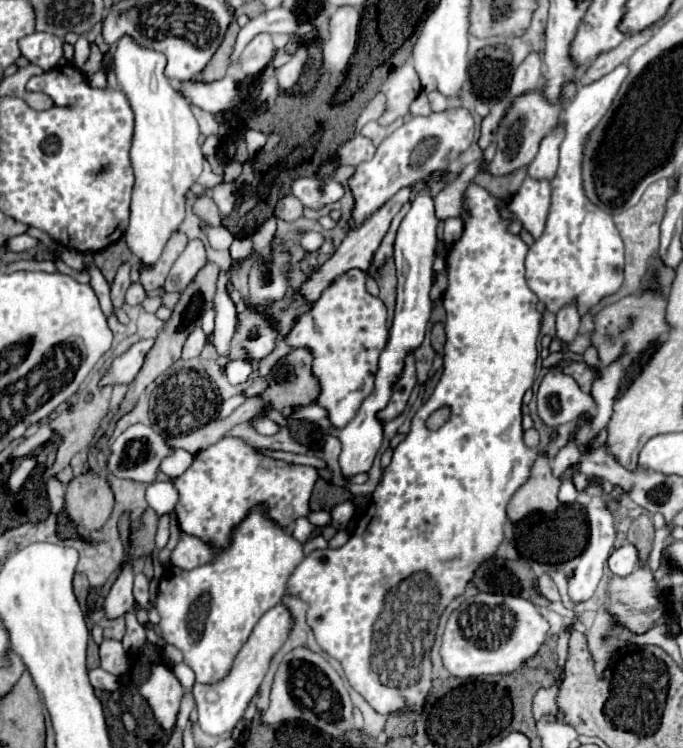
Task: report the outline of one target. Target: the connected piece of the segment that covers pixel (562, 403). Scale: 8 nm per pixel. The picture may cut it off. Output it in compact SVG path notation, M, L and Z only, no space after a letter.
M562 366L552 368L540 382L536 392L538 418L548 428L558 428L566 422L578 420L582 414L594 410L594 400L584 394L576 380L562 372Z

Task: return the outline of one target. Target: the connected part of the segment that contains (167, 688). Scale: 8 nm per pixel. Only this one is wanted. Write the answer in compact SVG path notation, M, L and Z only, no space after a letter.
M154 664L148 682L144 682L140 688L140 694L148 700L160 726L170 732L176 726L184 694L184 688L176 678L174 670L166 664Z

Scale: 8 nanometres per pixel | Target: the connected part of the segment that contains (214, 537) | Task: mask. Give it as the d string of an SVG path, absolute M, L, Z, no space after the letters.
M226 436L214 446L200 450L190 468L174 480L180 494L174 512L184 534L200 538L214 550L226 550L232 540L232 530L256 506L264 506L266 516L282 528L288 528L296 518L301 517L308 518L315 526L330 525L330 513L312 512L308 506L316 480L318 470L312 466L290 464L264 456L242 438Z

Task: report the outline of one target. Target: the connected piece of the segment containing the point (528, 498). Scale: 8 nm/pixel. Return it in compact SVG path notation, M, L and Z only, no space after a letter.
M538 456L532 466L530 480L512 496L508 504L508 518L516 524L532 512L556 512L558 510L560 480L550 470L550 460Z

